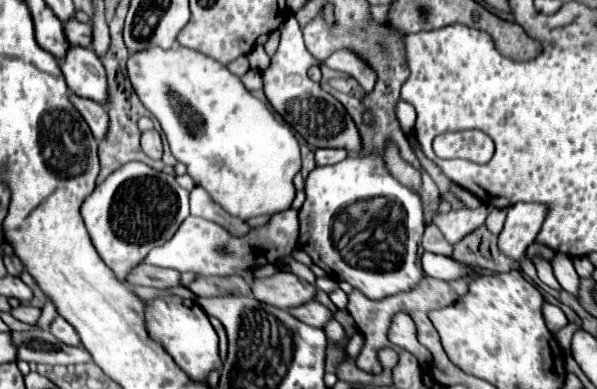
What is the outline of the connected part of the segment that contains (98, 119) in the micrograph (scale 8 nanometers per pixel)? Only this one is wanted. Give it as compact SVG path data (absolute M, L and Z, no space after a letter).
M71 94L69 98L73 102L73 106L79 110L79 114L85 118L85 122L89 124L93 136L97 140L105 138L107 128L109 128L109 116L105 112L105 108L99 102L93 102L89 98L77 98L75 94Z

